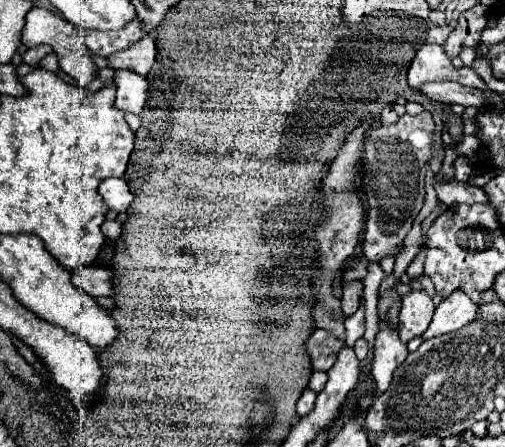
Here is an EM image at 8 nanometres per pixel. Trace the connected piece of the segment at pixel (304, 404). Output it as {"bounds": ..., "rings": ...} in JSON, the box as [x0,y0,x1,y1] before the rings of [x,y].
{"bounds":[297,389,315,417],"rings":[[[305,389],[303,391],[303,395],[299,397],[299,401],[297,401],[297,415],[299,417],[303,417],[303,415],[307,415],[307,413],[311,413],[311,409],[315,407],[315,391],[311,391],[311,389]]]}

